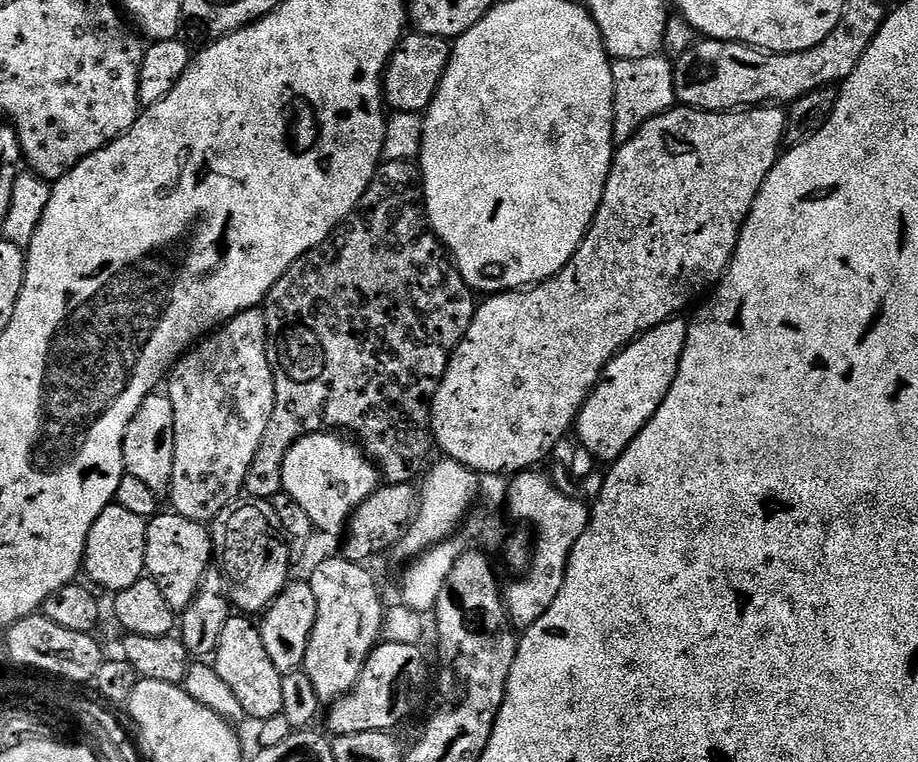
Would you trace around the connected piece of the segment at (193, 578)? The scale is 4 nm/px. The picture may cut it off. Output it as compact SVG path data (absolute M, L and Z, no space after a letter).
M164 510L148 520L148 533L146 534L146 562L145 573L154 582L158 582L158 590L162 590L170 610L182 614L194 602L198 590L202 586L202 578L214 564L214 549L212 547L212 533L205 525L194 522L190 518L177 516L175 511Z

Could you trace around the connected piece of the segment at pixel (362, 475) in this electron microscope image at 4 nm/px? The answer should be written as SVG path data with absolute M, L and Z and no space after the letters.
M328 430L302 437L284 456L280 475L283 491L288 492L302 510L306 510L313 529L328 536L336 536L339 532L341 535L347 529L354 510L362 506L362 502L366 502L378 487L376 466L368 459L363 447L343 438L348 439Z

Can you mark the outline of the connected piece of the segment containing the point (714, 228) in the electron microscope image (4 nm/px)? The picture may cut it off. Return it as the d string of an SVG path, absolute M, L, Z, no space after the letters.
M677 106L668 112L663 112L658 118L650 118L646 126L636 131L634 138L619 145L612 157L612 173L608 175L602 202L574 258L570 258L564 269L549 280L531 285L527 290L489 295L485 299L488 301L485 304L483 301L477 307L474 322L470 322L470 330L466 330L462 342L453 352L446 374L436 391L436 397L432 399L430 427L435 447L439 451L441 448L444 451L441 453L447 459L466 466L469 472L483 474L485 477L496 476L499 472L508 472L507 474L526 472L540 466L547 456L551 457L557 446L565 443L567 436L564 435L567 432L569 435L573 431L576 416L588 400L588 395L596 389L596 383L604 373L604 367L626 345L646 334L654 326L679 317L683 313L680 311L687 304L695 305L709 289L720 283L732 260L732 255L736 253L736 243L742 226L748 221L748 215L754 206L754 198L758 190L762 190L766 174L770 174L770 170L782 155L780 143L782 145L785 143L787 130L788 113L780 106L753 106L734 112L702 112L699 108L691 106Z

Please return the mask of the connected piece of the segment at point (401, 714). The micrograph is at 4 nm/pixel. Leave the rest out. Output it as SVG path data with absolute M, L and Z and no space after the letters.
M395 642L377 644L366 658L366 666L355 686L342 698L331 701L327 731L337 737L396 730L412 708L412 692L418 691L428 676L420 650L417 645Z

